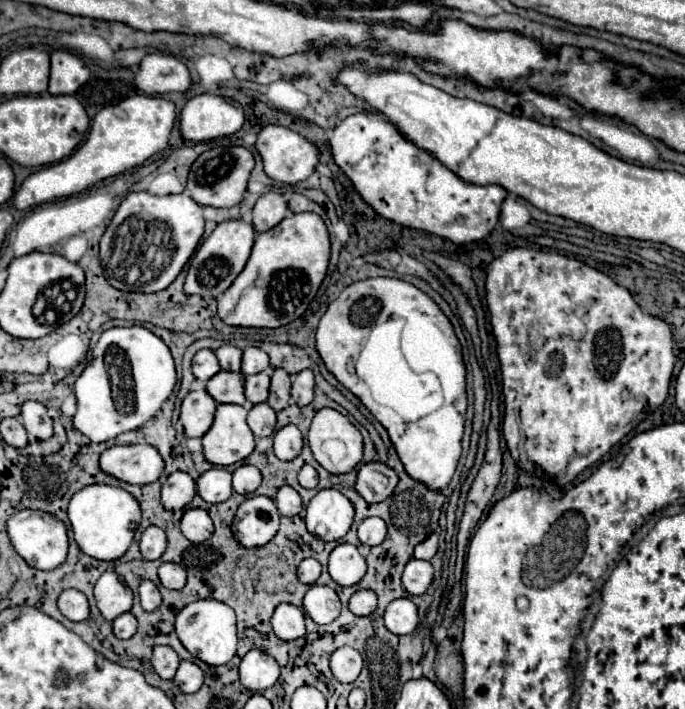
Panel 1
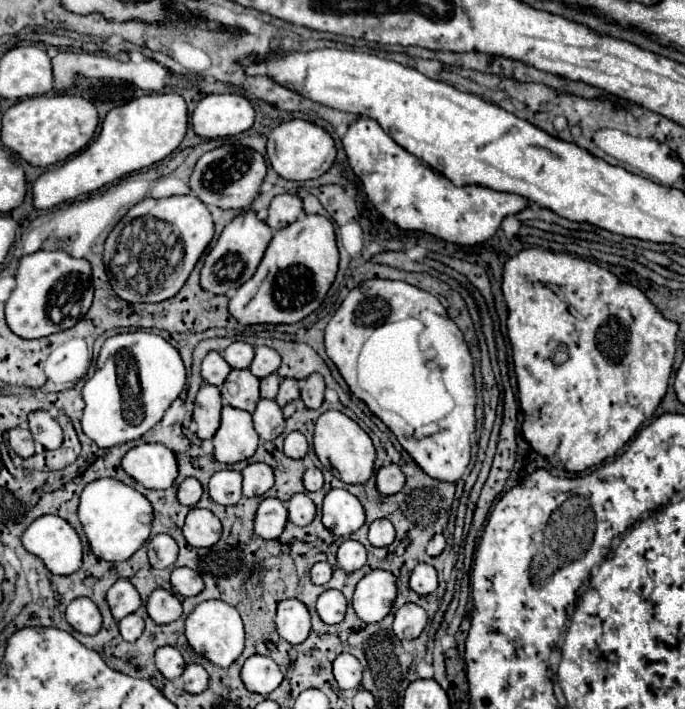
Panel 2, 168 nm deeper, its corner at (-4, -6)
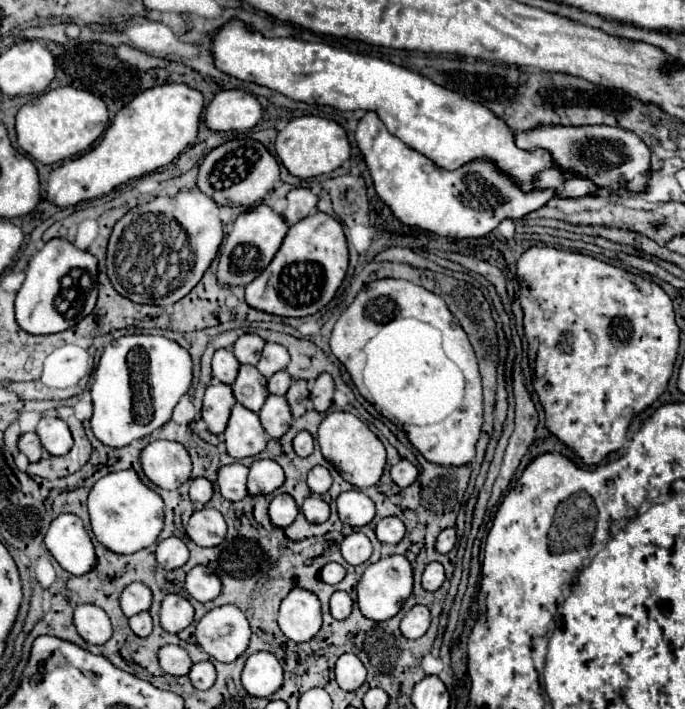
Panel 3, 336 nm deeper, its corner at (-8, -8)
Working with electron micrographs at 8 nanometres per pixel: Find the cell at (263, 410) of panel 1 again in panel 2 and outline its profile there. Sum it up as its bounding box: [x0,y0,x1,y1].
[253,399,285,441]

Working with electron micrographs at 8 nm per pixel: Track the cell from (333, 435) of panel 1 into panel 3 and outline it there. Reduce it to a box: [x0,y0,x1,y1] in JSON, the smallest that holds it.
[317,413,385,489]

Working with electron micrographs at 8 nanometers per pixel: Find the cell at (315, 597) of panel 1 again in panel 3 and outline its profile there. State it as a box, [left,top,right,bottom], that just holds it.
[329,591,353,621]

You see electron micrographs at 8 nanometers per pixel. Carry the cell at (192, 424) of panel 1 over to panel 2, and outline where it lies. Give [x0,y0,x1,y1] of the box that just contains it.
[193,385,221,439]

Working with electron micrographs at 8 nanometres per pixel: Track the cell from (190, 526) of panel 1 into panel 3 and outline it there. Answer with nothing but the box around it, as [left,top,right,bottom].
[187,509,227,547]

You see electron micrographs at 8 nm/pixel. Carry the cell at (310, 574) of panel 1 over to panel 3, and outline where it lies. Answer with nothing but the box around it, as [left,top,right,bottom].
[321,563,345,585]

